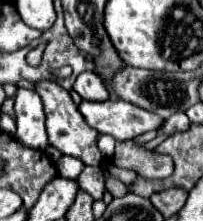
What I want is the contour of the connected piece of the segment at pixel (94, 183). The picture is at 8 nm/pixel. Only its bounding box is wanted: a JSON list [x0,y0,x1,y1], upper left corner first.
[78,167,104,201]

